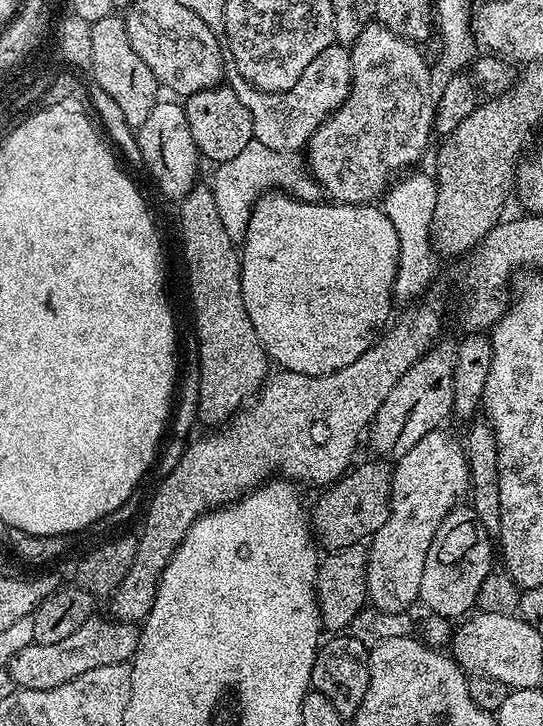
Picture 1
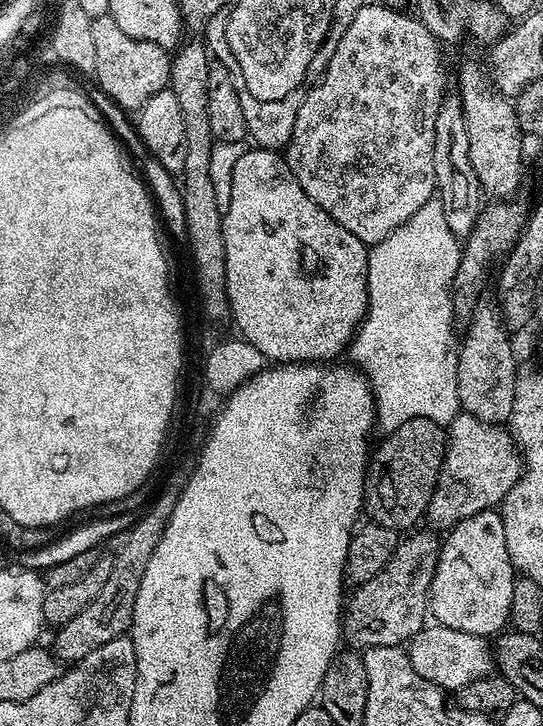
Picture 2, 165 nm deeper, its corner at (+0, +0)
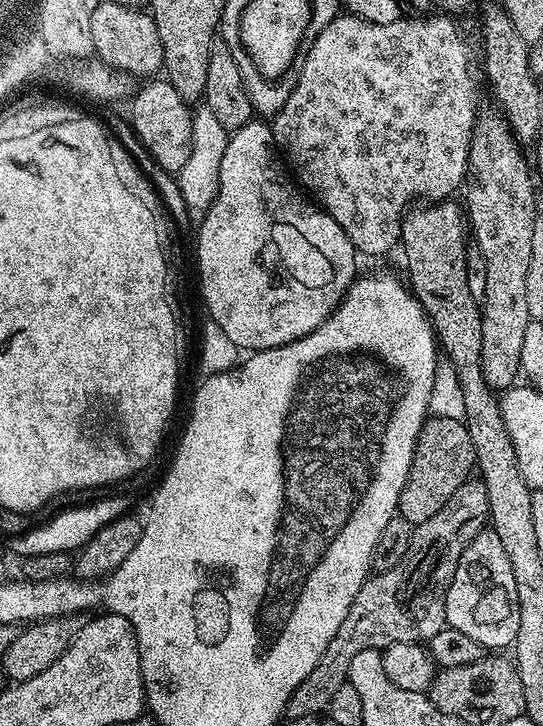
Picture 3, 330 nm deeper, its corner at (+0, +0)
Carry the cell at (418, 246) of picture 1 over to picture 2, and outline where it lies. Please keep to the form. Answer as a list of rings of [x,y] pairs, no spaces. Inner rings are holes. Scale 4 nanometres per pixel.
[[[438,198],[428,200],[421,210],[386,239],[369,247],[368,315],[356,329],[346,356],[364,373],[372,387],[372,398],[376,401],[375,427],[379,431],[381,428],[381,433],[398,430],[398,426],[402,426],[402,422],[410,422],[410,418],[430,418],[438,425],[448,426],[461,413],[457,349],[454,344],[452,348],[452,290],[462,252],[459,237],[447,225],[445,210]]]

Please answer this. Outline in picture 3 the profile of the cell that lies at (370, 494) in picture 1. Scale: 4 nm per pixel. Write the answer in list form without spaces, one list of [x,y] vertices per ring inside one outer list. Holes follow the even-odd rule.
[[[429,415],[418,434],[416,453],[406,478],[406,486],[402,486],[400,491],[399,515],[413,526],[426,522],[426,518],[434,518],[434,514],[446,506],[454,490],[470,479],[475,468],[474,442],[464,421]]]

